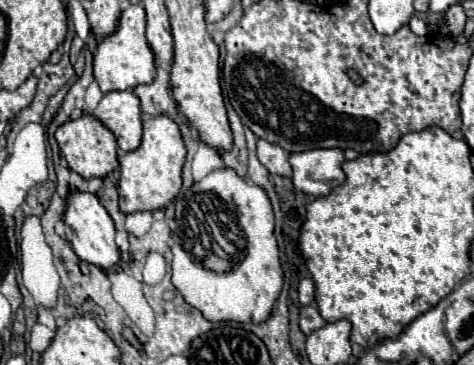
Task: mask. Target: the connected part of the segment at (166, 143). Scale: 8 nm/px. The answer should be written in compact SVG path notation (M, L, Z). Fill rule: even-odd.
M169 115L145 117L143 139L135 151L119 157L119 207L123 213L163 209L181 191L181 169L185 163L185 143L179 125Z

